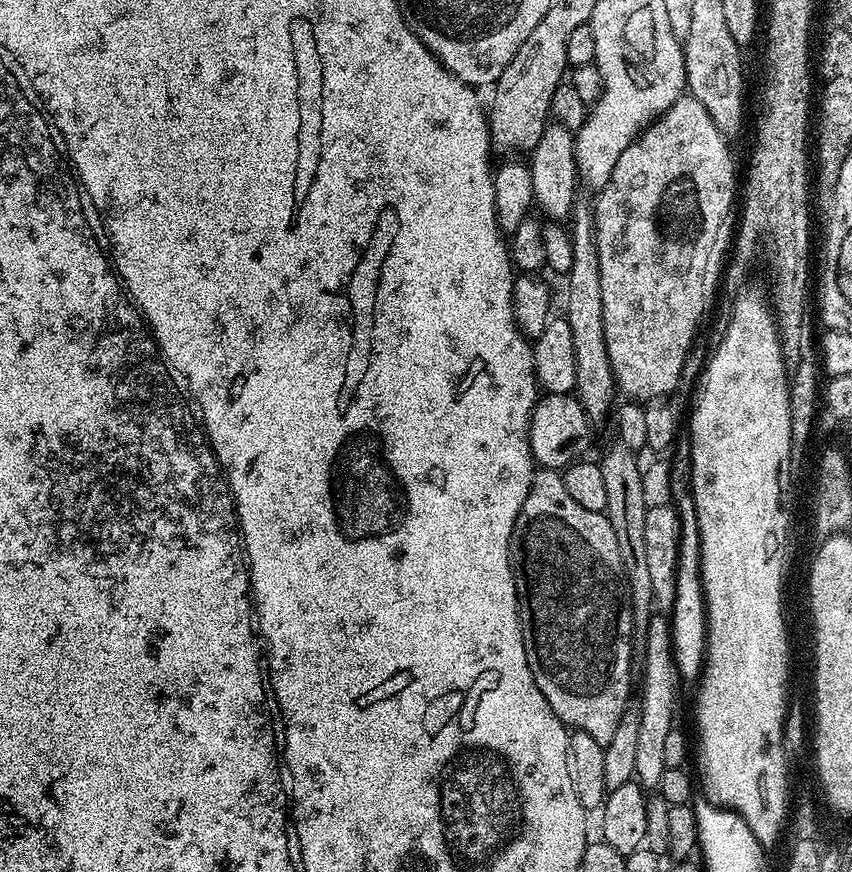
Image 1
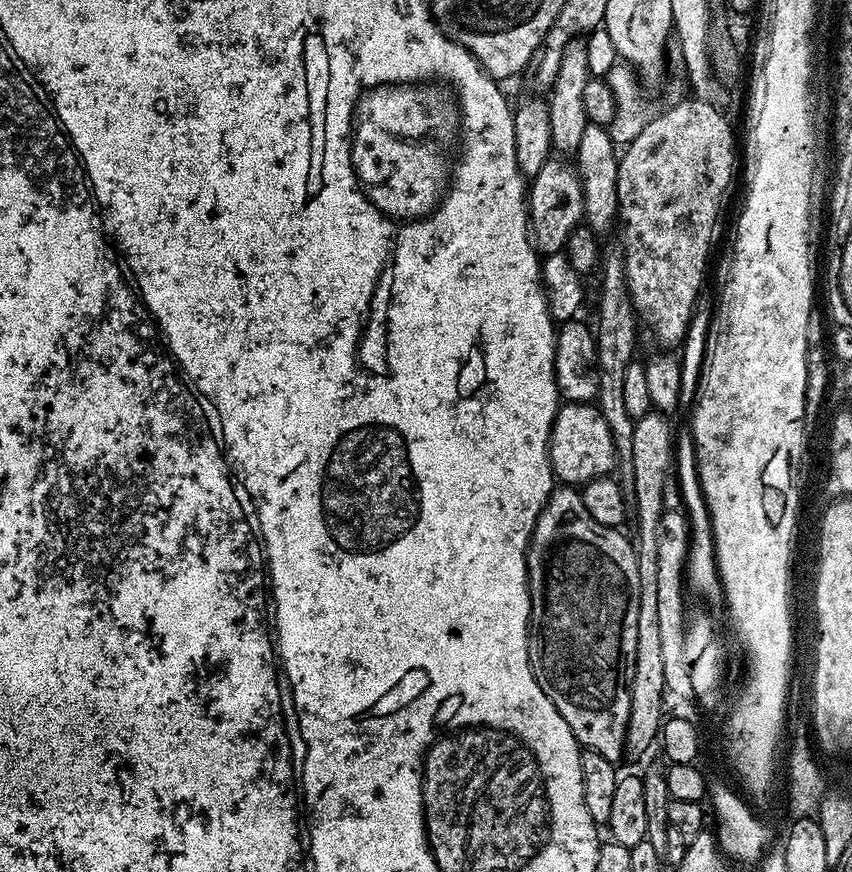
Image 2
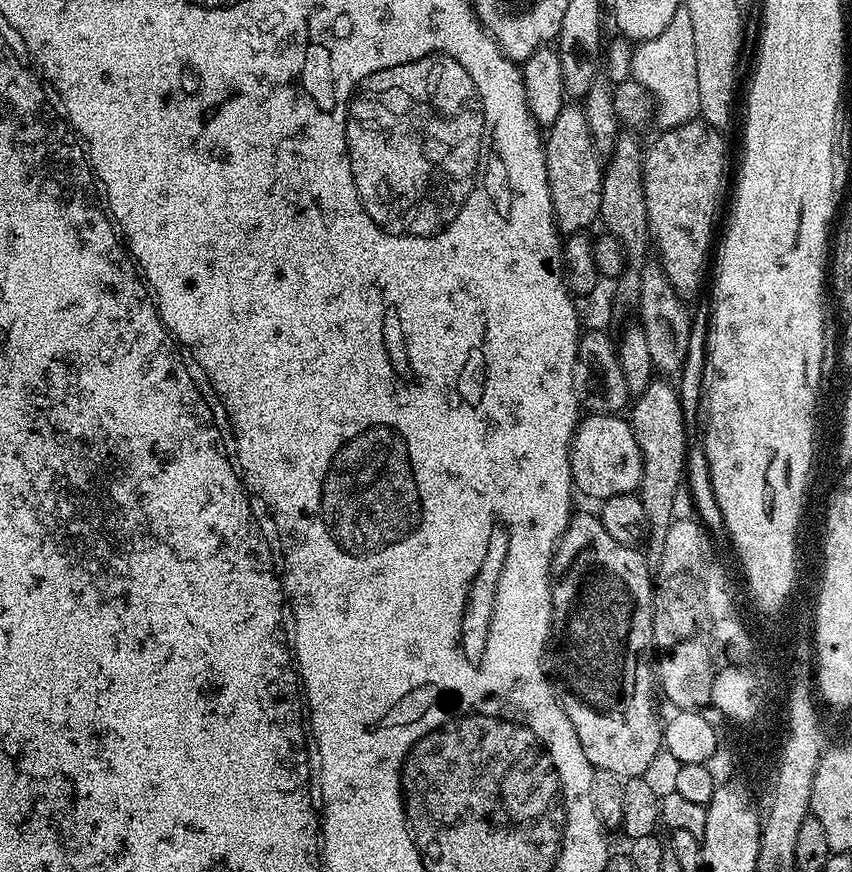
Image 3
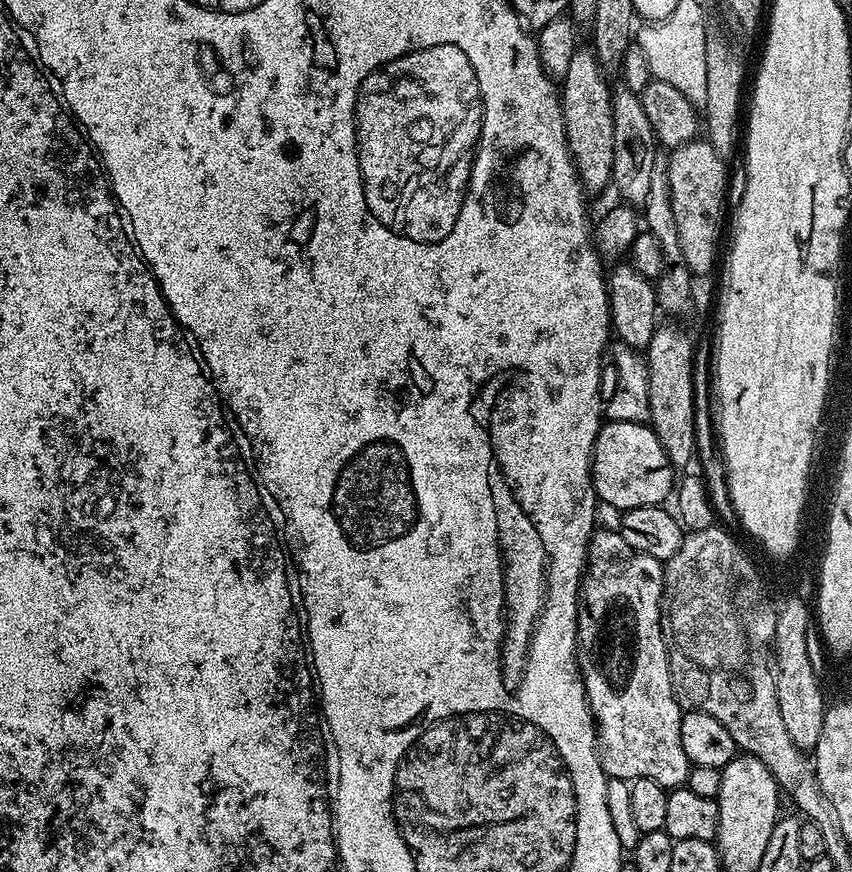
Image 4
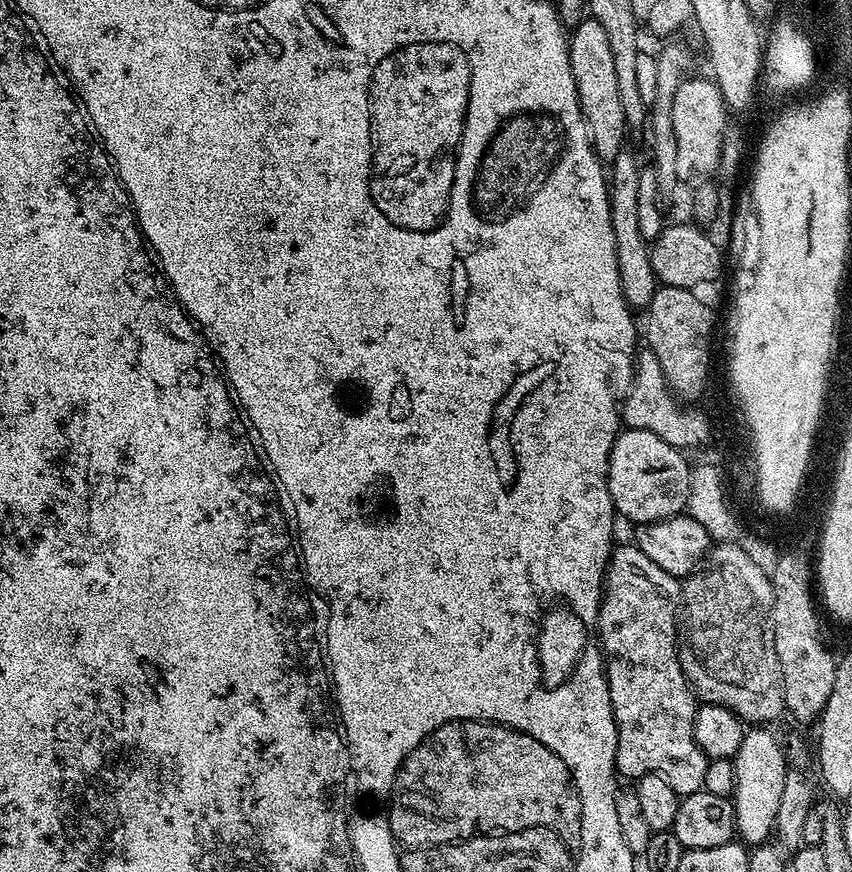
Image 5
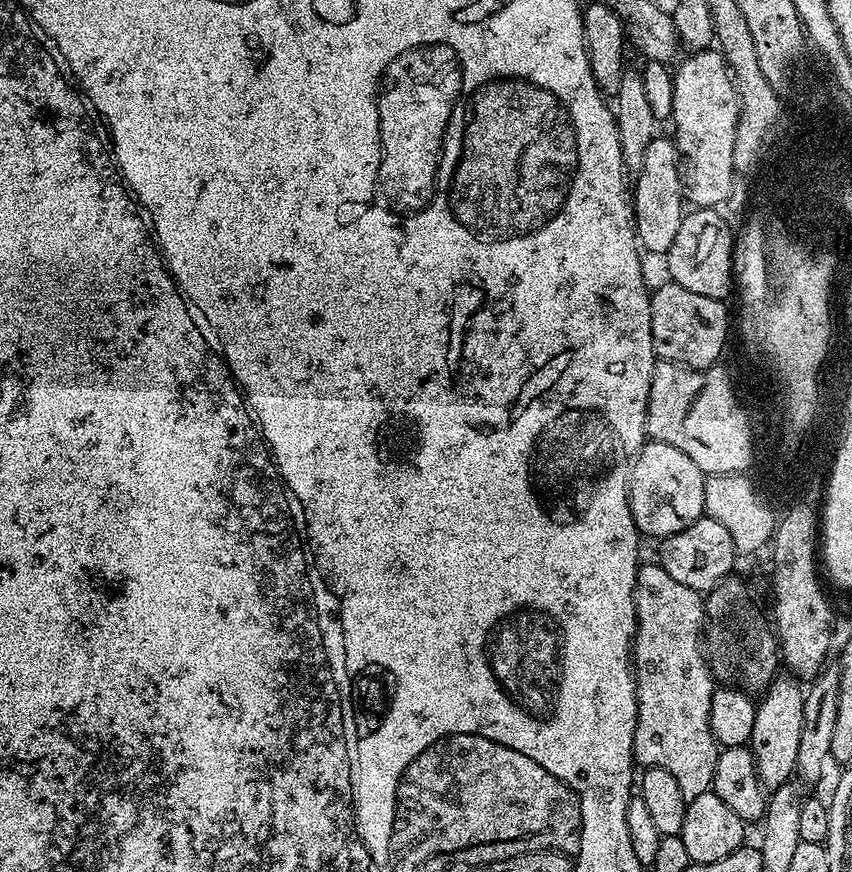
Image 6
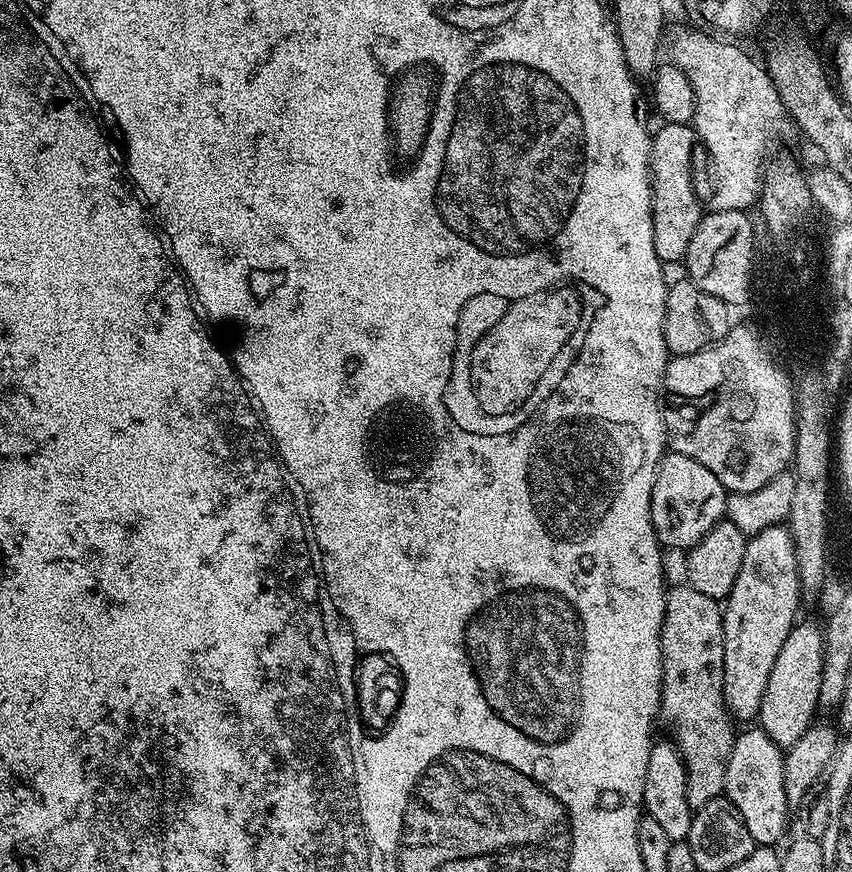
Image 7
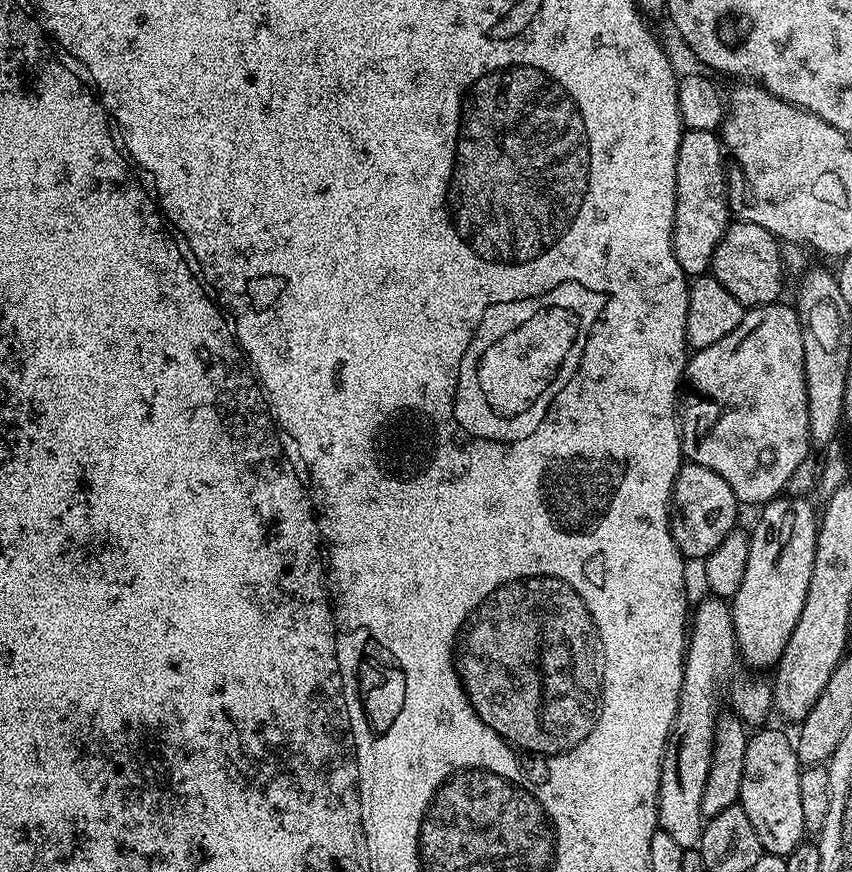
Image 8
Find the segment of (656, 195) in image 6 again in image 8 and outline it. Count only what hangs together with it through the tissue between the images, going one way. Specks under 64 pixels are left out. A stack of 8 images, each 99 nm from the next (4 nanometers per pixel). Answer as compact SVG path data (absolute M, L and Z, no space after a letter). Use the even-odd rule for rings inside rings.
M688 130L681 135L676 163L676 209L672 223L672 249L674 258L678 258L678 266L682 266L685 276L689 278L705 275L711 269L714 250L730 223L728 188L724 185L724 156L726 160L721 137L716 132Z

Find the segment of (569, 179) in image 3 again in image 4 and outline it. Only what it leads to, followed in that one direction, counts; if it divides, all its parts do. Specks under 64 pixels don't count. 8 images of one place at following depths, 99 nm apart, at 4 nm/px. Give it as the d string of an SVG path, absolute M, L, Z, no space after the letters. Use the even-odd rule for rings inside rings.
M588 46L577 47L574 58L570 58L570 70L562 78L562 103L564 105L564 125L566 126L566 138L568 149L572 155L572 161L576 164L576 172L580 176L580 182L589 193L600 192L604 187L609 187L612 179L612 167L614 166L614 118L612 117L613 89L608 88L609 77L601 68L595 51Z

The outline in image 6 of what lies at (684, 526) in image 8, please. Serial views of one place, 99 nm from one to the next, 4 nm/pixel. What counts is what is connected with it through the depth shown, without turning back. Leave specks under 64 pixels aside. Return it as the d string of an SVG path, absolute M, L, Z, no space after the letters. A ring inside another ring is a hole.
M649 439L631 461L628 474L630 514L634 518L636 530L641 537L656 536L655 538L663 538L673 536L682 530L686 530L686 526L690 526L699 516L705 515L705 479L706 473L698 466L698 462L694 462L694 458L686 458L686 454L682 454L682 450L678 450L678 446L670 446L666 442Z

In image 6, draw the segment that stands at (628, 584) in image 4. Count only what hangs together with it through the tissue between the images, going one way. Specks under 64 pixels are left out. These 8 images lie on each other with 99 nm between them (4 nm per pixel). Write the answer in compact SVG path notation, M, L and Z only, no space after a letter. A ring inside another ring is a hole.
M641 563L636 569L636 589L634 590L634 602L636 603L636 635L632 638L632 651L630 653L630 663L636 678L636 729L634 730L634 746L632 747L633 761L641 769L661 768L674 776L674 782L683 788L700 788L700 794L704 794L711 789L714 778L714 766L718 766L718 754L720 745L716 743L714 734L710 730L710 702L714 691L714 677L709 661L700 657L700 640L702 644L702 633L706 628L706 613L704 610L705 597L701 593L690 590L690 586L682 586L666 570L660 567L659 563Z

